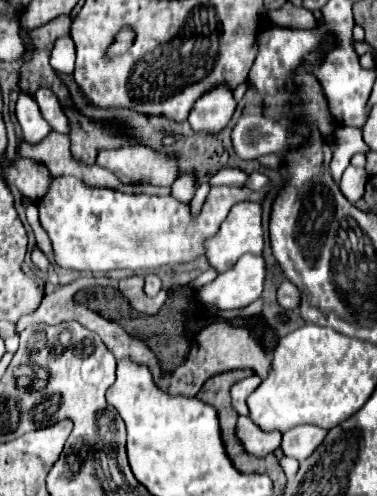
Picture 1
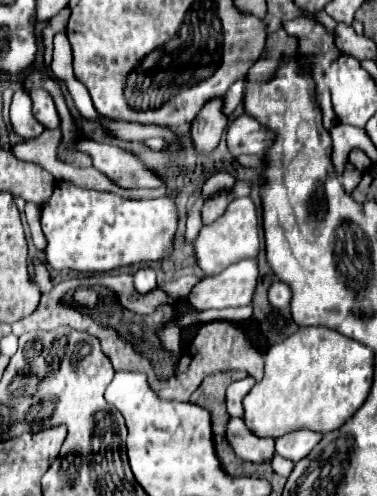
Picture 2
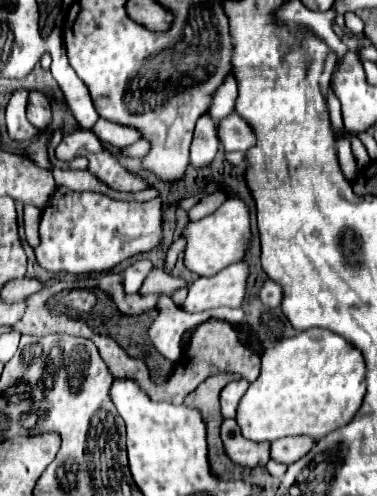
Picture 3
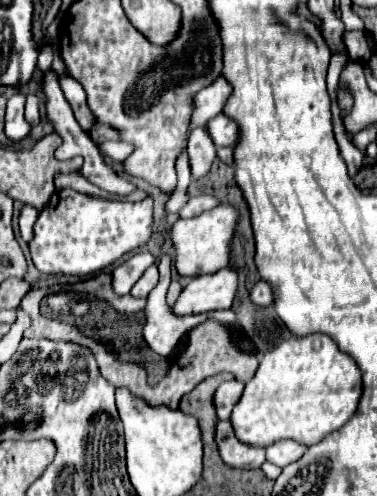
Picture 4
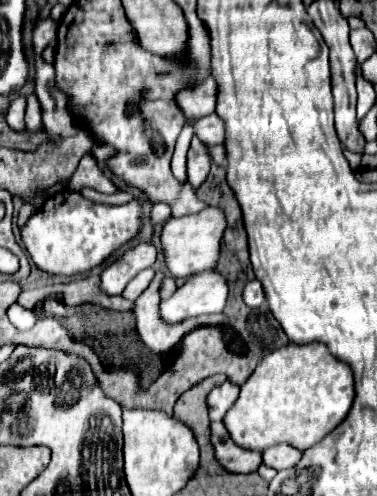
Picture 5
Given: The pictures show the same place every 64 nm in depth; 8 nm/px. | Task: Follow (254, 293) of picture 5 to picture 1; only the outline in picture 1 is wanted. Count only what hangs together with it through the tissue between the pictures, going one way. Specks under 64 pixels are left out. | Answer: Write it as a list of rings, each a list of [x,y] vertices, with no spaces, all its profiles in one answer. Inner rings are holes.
[[[282,282],[276,290],[276,298],[278,304],[282,308],[290,308],[290,310],[298,310],[298,302],[300,302],[300,294],[298,288],[292,282]]]

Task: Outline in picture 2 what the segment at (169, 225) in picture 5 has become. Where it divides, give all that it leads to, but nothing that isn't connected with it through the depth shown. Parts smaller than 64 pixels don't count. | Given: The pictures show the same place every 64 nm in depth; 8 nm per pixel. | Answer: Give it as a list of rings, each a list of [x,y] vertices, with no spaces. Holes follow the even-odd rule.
[[[236,198],[226,208],[224,216],[220,216],[216,222],[202,226],[198,232],[198,238],[194,240],[194,258],[198,268],[206,274],[218,274],[230,264],[242,260],[242,258],[254,258],[258,254],[258,218],[256,208],[250,198]]]

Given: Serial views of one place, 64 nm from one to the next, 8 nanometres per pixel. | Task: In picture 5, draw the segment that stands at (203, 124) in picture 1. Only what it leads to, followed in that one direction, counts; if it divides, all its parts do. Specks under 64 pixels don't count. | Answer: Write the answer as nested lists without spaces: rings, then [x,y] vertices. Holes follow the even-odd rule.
[[[196,136],[192,138],[192,144],[190,144],[190,150],[188,150],[188,162],[186,162],[186,168],[188,168],[188,184],[192,188],[200,188],[210,172],[210,154],[208,154],[208,148],[204,144],[200,144],[200,140],[196,140]]]

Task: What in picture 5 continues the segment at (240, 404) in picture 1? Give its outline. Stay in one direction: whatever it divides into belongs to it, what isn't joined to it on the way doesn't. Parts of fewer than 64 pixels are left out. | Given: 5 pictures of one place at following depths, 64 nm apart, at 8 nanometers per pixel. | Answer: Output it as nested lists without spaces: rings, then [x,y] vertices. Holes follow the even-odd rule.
[[[224,382],[216,388],[212,388],[212,392],[208,394],[208,416],[210,422],[220,422],[224,418],[224,414],[228,412],[228,408],[236,402],[238,398],[238,386]]]

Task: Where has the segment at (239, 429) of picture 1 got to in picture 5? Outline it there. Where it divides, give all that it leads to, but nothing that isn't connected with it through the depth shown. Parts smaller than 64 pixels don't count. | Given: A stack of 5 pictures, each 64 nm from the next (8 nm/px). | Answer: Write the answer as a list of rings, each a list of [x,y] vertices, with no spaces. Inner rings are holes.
[[[222,422],[210,424],[210,442],[214,446],[214,454],[220,466],[224,466],[232,474],[256,472],[256,468],[262,464],[260,452],[236,448],[236,444],[232,444],[228,430],[224,428]]]

